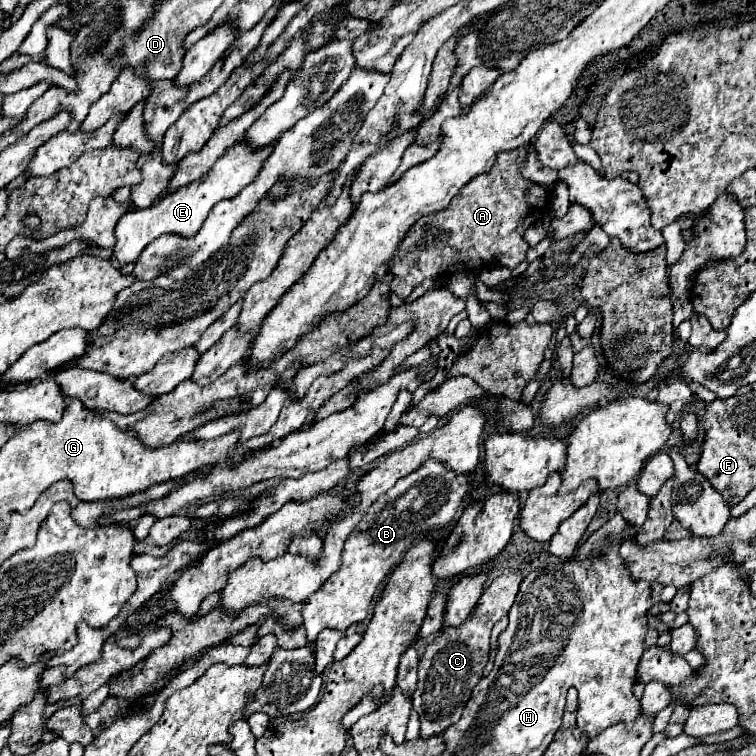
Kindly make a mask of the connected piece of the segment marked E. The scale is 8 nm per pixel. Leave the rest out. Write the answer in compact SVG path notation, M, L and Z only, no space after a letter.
M236 141L214 163L214 167L206 175L202 175L200 179L196 179L188 187L182 187L182 189L176 189L176 191L168 193L164 199L160 199L158 203L154 203L148 209L138 209L138 211L124 213L120 217L116 229L114 229L116 245L112 247L112 259L118 261L120 267L126 265L126 263L134 263L138 259L138 255L142 253L142 249L150 241L154 241L156 237L160 237L164 233L176 233L176 235L182 235L182 237L196 235L196 231L204 223L208 211L220 199L230 199L232 195L238 195L240 189L246 187L256 177L256 171L260 171L260 163L264 161L264 155L268 155L270 149L272 149L272 143L262 147L262 149L250 149L242 141Z

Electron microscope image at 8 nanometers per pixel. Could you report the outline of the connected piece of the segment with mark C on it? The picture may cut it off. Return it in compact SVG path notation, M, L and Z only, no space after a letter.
M504 569L482 593L478 605L472 609L470 617L462 625L440 631L426 645L418 667L418 687L412 695L412 705L420 715L422 737L432 737L436 733L442 733L446 727L454 725L460 719L472 689L482 679L482 669L490 653L490 631L494 623L500 621L512 607L520 581L522 581L522 573L518 569Z

